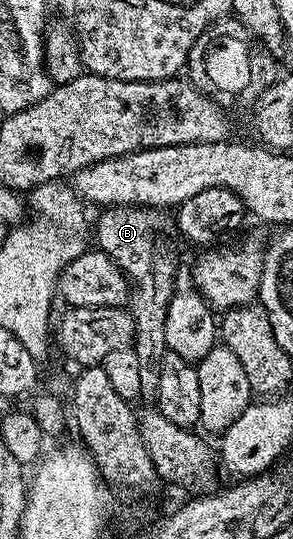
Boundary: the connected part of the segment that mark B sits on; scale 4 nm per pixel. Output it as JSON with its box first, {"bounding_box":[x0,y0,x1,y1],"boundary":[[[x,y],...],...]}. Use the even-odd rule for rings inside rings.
{"bounding_box":[93,205,177,400],"boundary":[[[132,205],[129,207],[109,207],[98,212],[99,220],[93,223],[93,239],[97,242],[98,250],[106,253],[110,259],[118,264],[119,268],[127,274],[128,280],[133,284],[129,291],[129,310],[135,319],[135,342],[133,344],[137,353],[137,361],[141,368],[141,396],[144,400],[158,400],[159,382],[161,381],[161,365],[163,356],[167,354],[167,342],[165,341],[165,317],[167,306],[171,298],[177,294],[175,287],[175,259],[171,251],[159,240],[159,234],[169,227],[167,219],[158,207],[141,207]]]}

